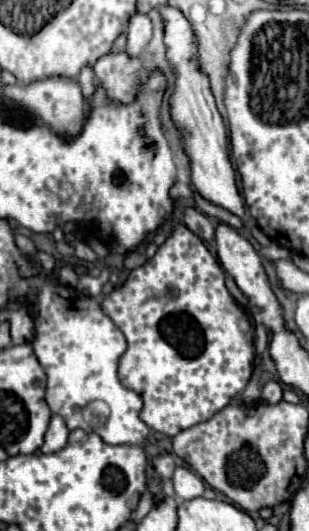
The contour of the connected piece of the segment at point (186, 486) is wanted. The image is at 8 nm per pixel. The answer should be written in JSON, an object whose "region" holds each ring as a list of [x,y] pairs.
{"region":[[[178,467],[172,477],[174,491],[180,499],[196,499],[204,493],[204,481],[200,475],[190,471],[188,467]]]}

